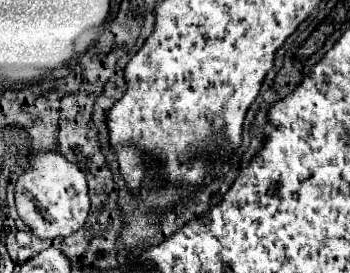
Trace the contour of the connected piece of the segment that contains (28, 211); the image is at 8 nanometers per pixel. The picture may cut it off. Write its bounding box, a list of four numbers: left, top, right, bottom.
[16,152,90,238]

